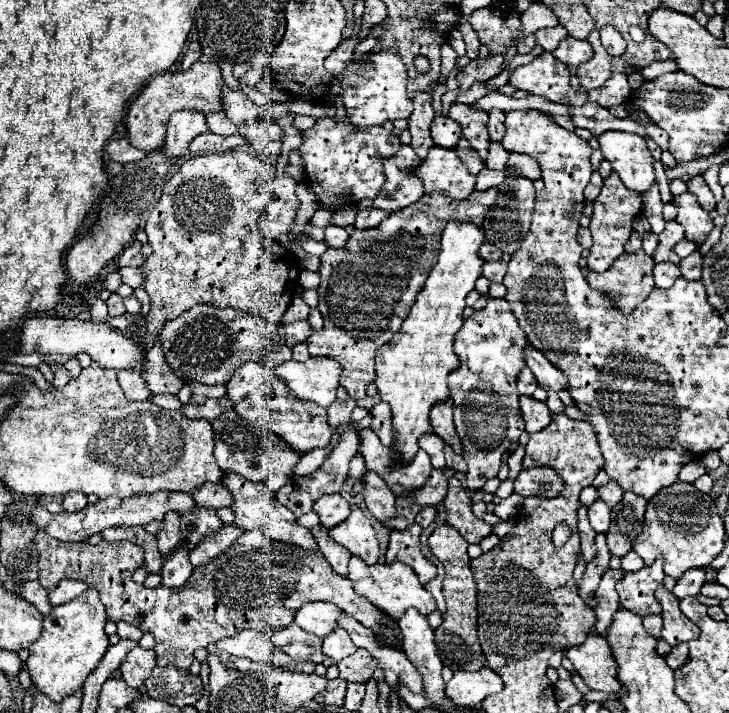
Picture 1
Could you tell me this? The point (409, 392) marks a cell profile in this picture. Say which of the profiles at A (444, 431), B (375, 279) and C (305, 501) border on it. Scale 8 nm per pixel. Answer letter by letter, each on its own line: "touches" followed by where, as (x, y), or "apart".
A: touches (429, 412)
B: touches (426, 279)
C: apart

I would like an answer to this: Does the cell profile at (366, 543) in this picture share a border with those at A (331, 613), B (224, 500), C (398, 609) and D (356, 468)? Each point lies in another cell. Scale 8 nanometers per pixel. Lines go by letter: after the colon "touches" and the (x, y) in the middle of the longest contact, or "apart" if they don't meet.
A: apart
B: apart
C: touches (363, 560)
D: apart

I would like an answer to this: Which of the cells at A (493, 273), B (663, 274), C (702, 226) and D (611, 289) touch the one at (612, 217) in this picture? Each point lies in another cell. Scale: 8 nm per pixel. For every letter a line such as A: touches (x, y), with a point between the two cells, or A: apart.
A: apart
B: apart
C: apart
D: touches (608, 267)

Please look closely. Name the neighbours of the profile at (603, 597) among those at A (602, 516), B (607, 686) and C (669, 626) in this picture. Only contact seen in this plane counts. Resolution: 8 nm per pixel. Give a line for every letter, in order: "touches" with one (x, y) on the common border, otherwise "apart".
A: apart
B: touches (597, 632)
C: apart

